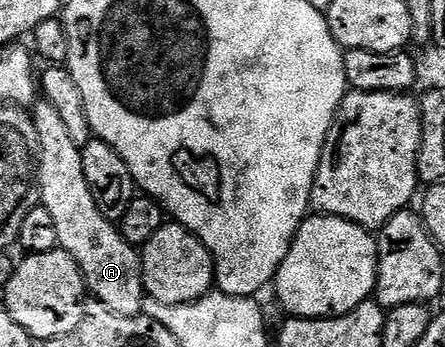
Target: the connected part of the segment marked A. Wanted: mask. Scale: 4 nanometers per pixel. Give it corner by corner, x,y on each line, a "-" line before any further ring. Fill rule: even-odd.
38,100
32,106
31,116
37,132
37,188
41,191
39,204
51,214
55,232
59,234
58,246
64,249
81,268
85,276
85,288
98,306
109,309
115,315
135,317
147,296
141,270
141,254
127,239
120,228
108,221
95,207
91,187
87,187
87,175
83,175
82,146
71,140
71,134
63,123
59,111
49,101

